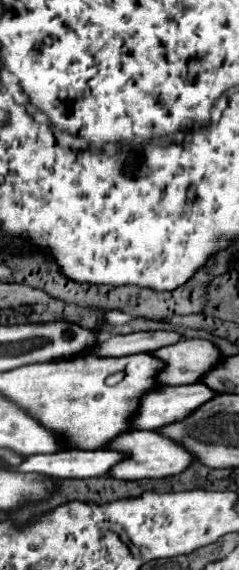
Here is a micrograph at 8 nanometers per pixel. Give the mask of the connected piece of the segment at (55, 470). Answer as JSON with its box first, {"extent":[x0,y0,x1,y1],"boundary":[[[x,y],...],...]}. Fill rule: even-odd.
{"extent":[17,449,127,479],"boundary":[[[65,449],[49,455],[29,455],[17,467],[21,473],[39,473],[57,479],[91,479],[91,477],[109,477],[109,469],[125,459],[127,453],[99,449]]]}

